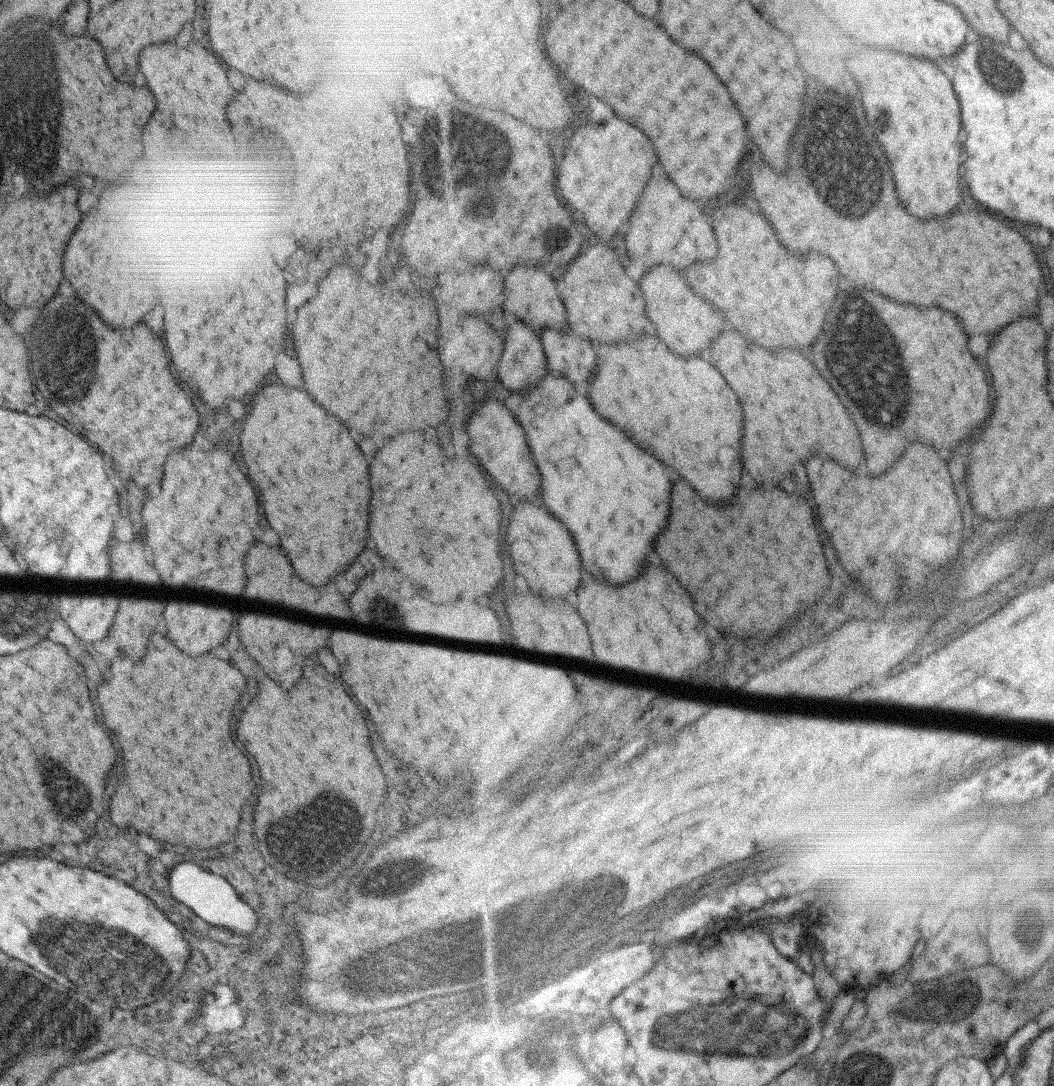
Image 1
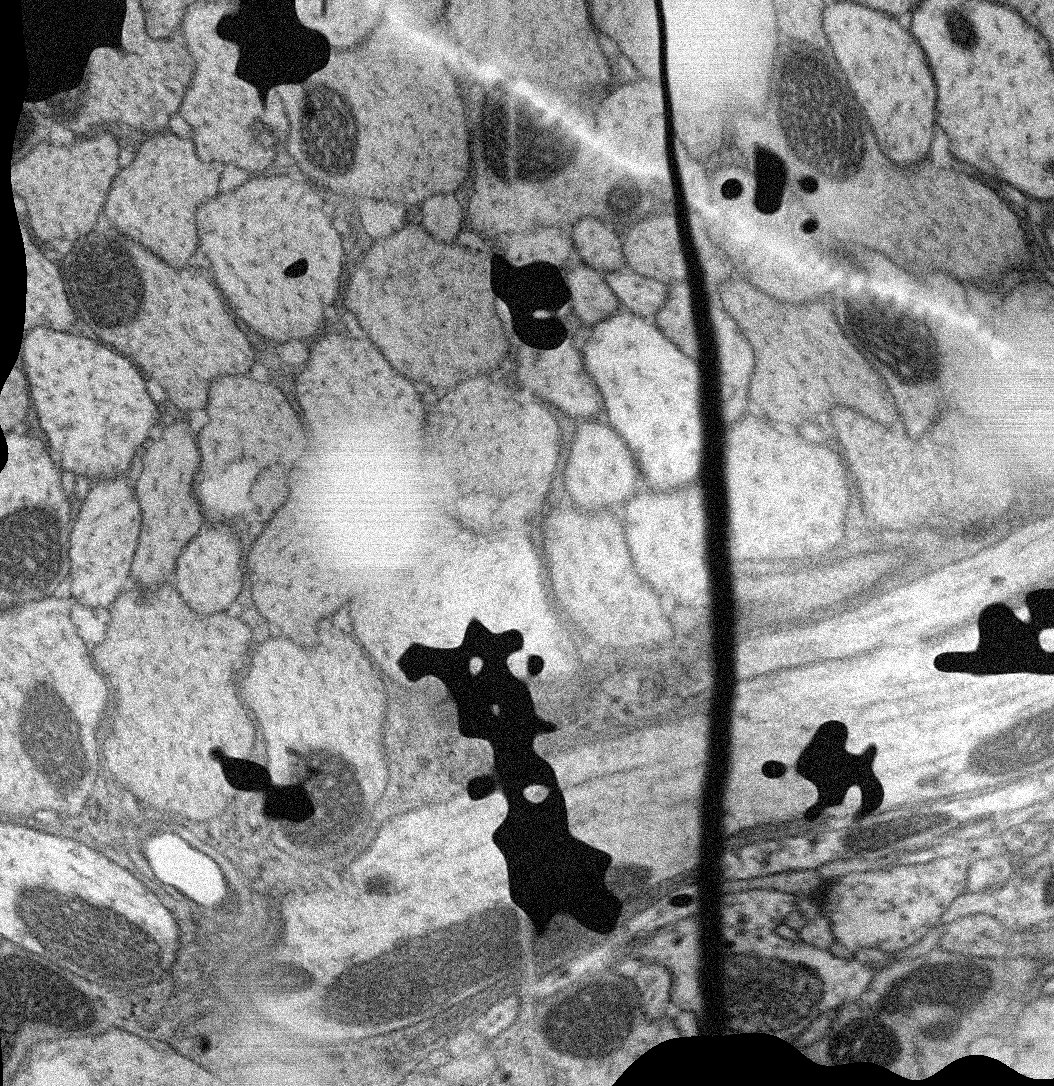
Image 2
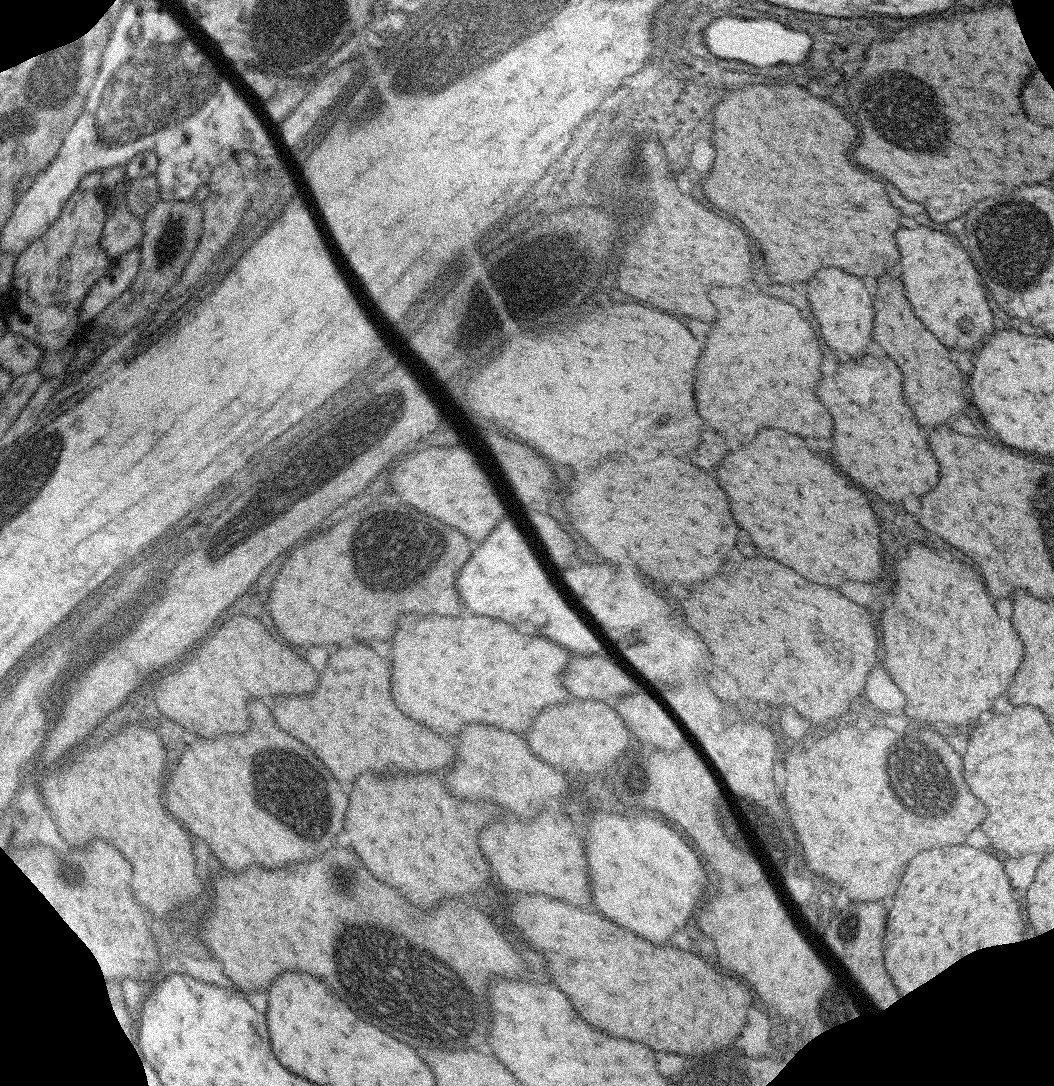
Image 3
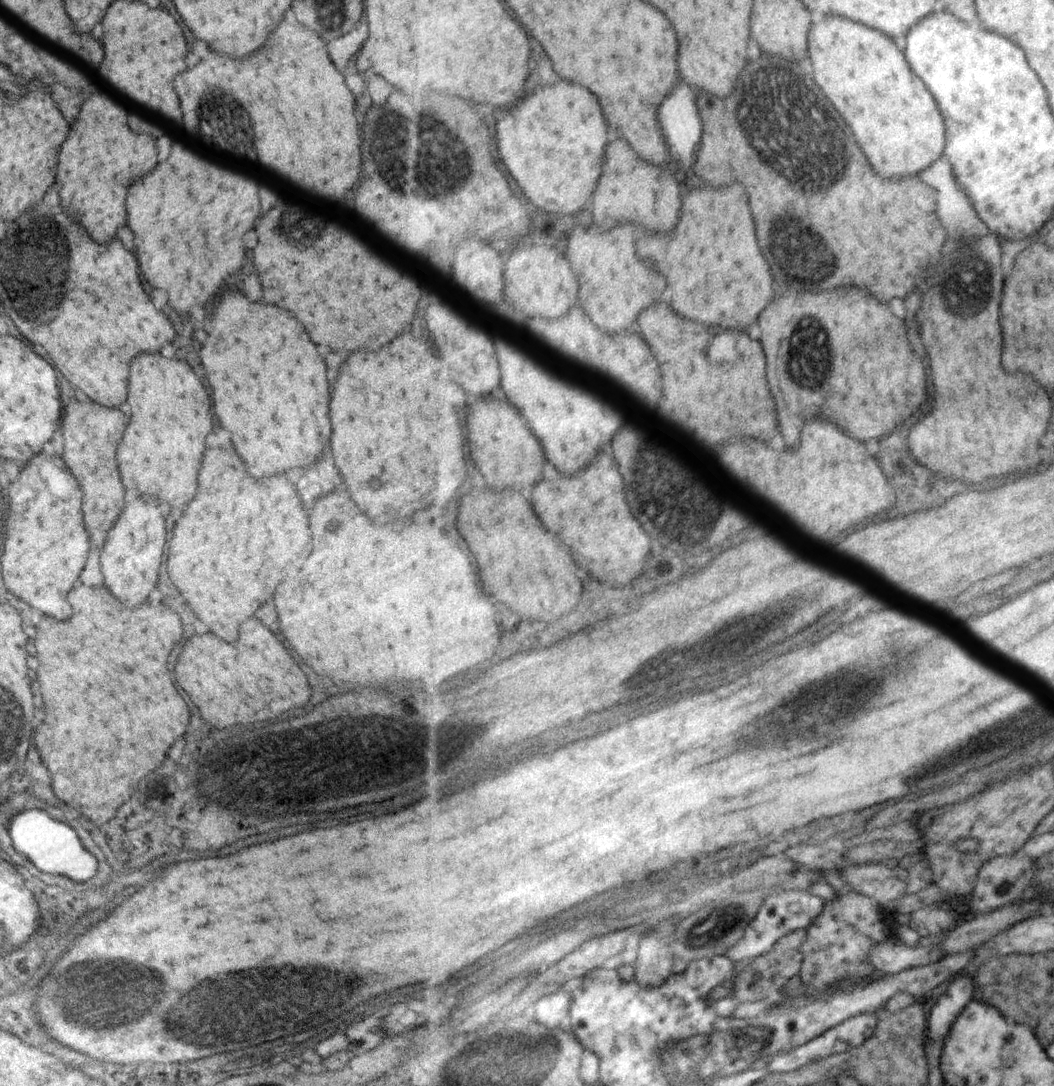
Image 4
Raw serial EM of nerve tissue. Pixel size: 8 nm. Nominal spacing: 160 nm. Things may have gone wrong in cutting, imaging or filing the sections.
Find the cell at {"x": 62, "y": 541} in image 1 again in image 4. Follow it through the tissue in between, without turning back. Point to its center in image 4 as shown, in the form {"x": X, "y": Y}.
{"x": 5, "y": 398}

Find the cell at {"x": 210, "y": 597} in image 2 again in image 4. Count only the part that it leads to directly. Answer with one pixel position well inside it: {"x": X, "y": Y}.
{"x": 130, "y": 559}

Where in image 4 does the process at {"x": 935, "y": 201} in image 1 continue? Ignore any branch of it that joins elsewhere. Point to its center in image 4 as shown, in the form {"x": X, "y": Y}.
{"x": 898, "y": 123}

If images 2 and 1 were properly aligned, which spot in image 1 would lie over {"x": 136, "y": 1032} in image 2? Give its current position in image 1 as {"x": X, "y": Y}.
{"x": 119, "y": 1038}

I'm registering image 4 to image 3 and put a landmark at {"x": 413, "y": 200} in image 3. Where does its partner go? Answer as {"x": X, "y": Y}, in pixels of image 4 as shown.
{"x": 454, "y": 866}

